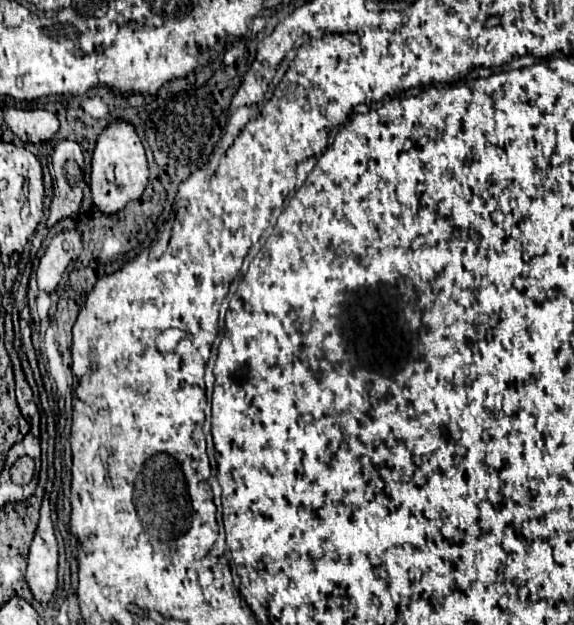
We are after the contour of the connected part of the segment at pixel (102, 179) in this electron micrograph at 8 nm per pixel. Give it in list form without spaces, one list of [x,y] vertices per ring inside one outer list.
[[[115,118],[97,138],[97,146],[91,162],[91,194],[93,202],[105,214],[115,214],[125,208],[127,202],[137,200],[147,186],[147,160],[141,138],[131,122]]]

